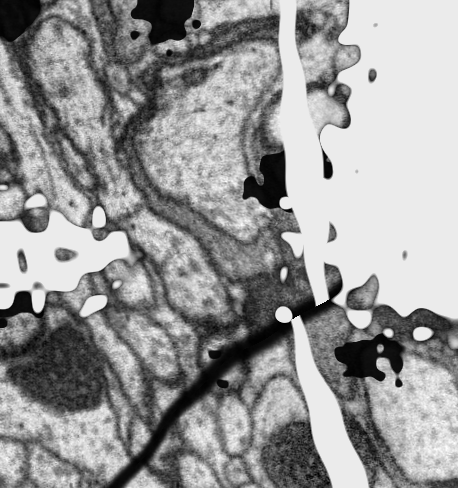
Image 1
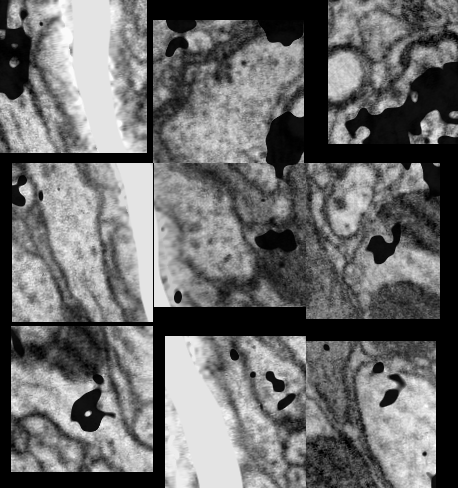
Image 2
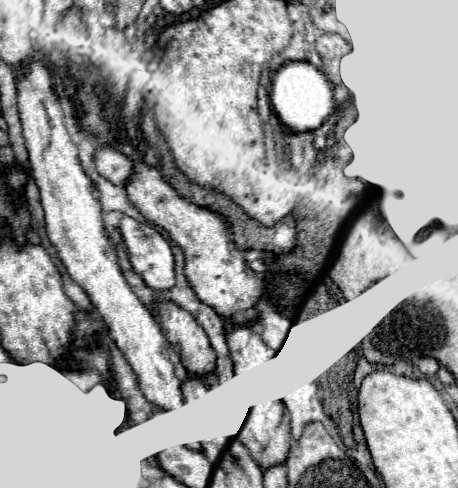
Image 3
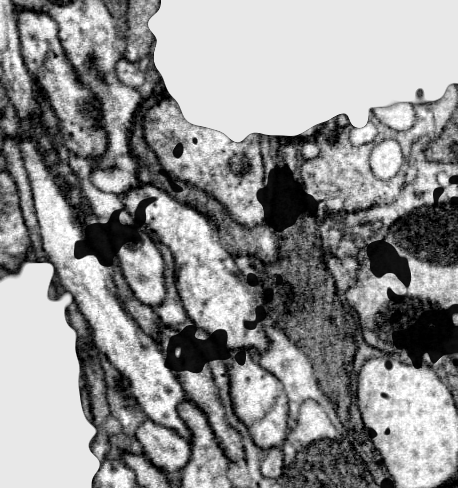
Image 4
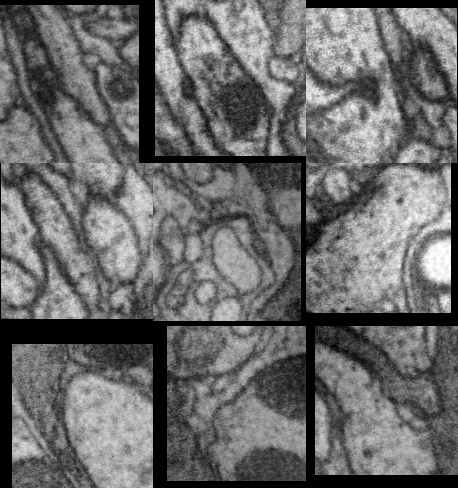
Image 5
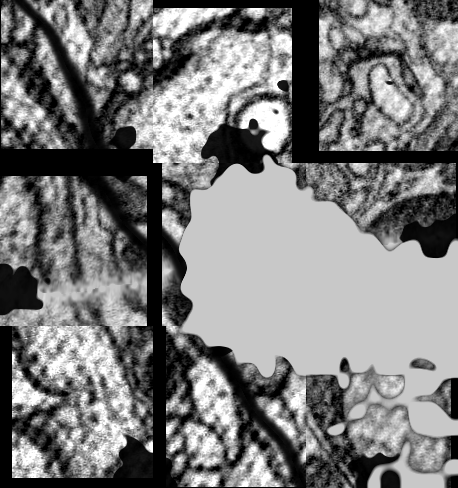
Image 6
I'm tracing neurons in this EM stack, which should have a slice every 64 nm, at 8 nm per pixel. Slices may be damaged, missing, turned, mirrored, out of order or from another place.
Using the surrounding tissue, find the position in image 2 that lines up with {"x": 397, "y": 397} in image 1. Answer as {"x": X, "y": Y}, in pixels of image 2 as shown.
{"x": 389, "y": 419}

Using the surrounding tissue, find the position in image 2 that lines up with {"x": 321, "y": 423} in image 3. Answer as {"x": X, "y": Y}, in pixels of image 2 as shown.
{"x": 315, "y": 402}

